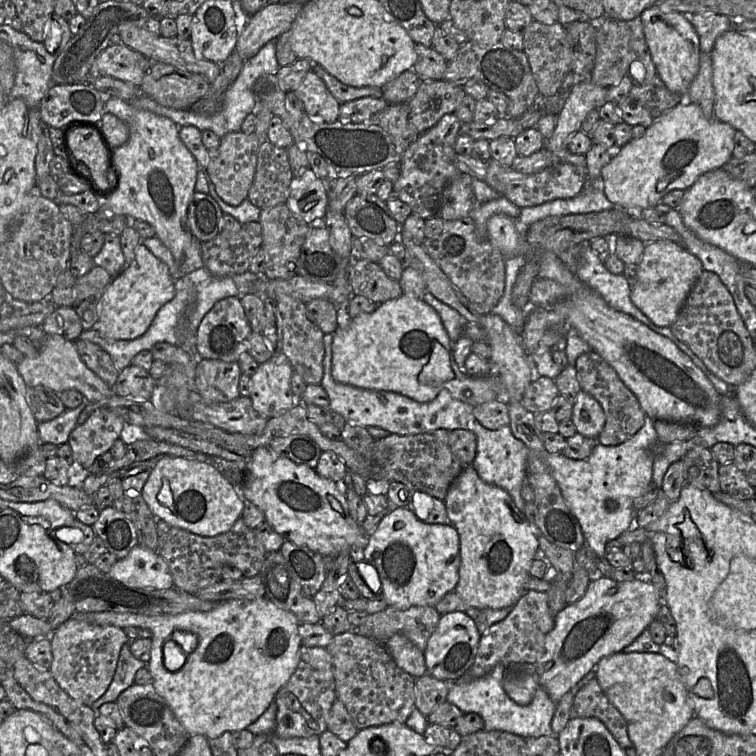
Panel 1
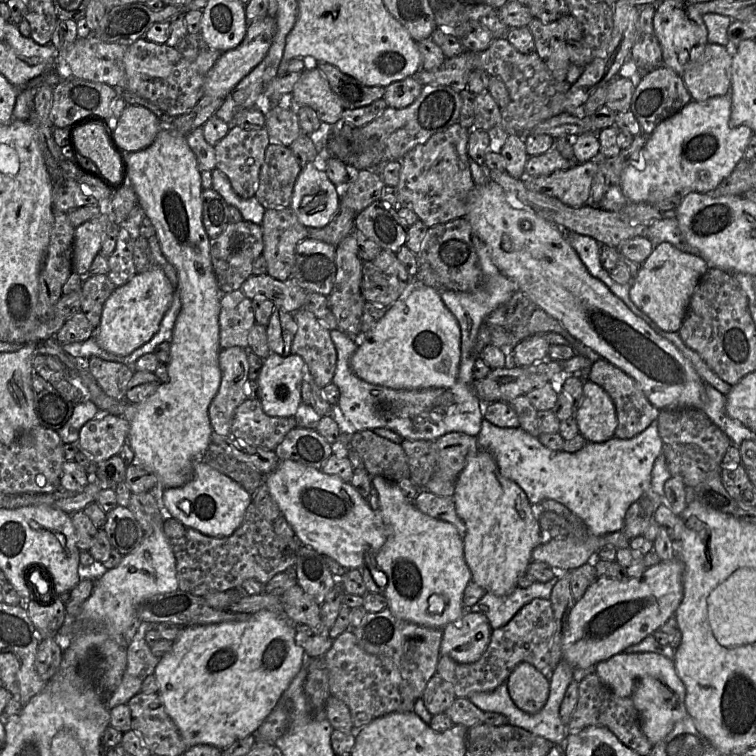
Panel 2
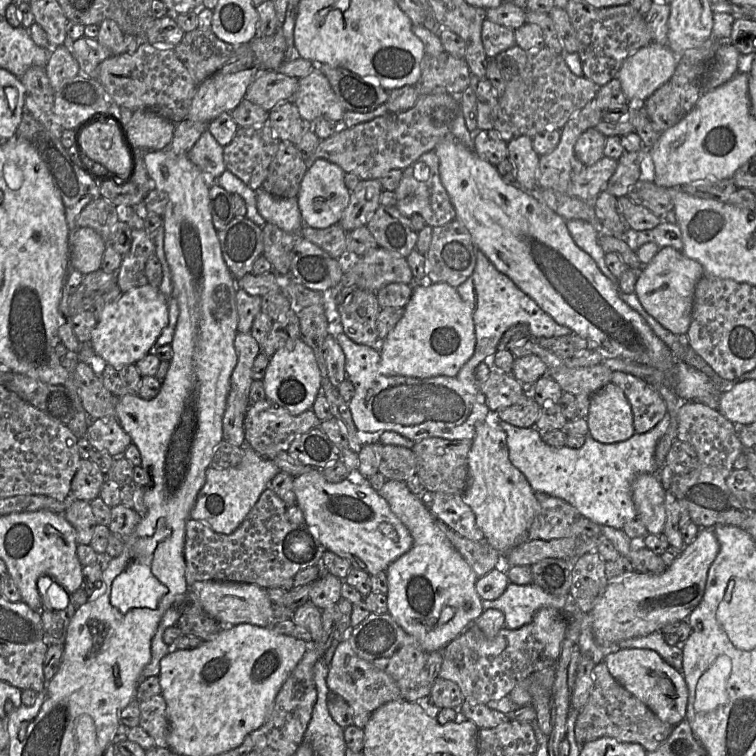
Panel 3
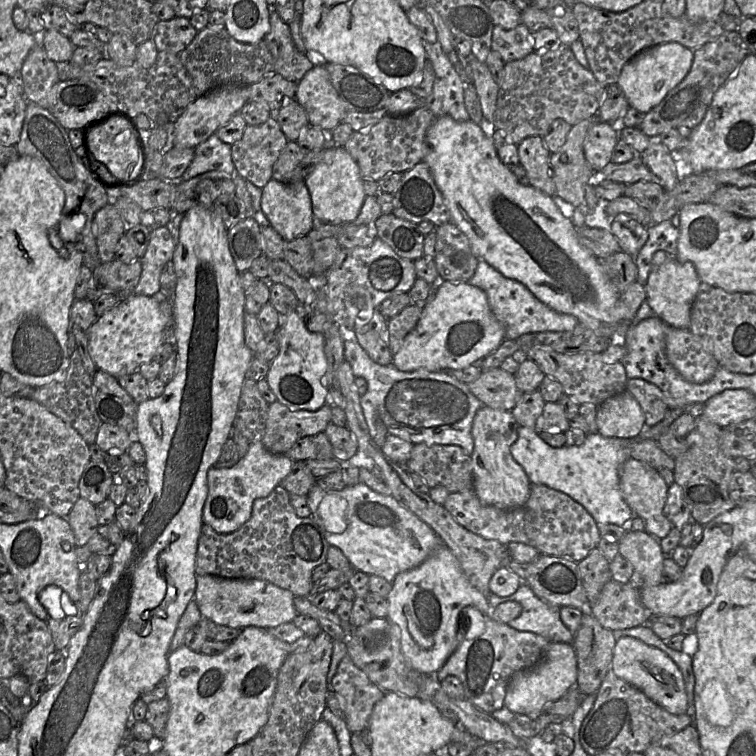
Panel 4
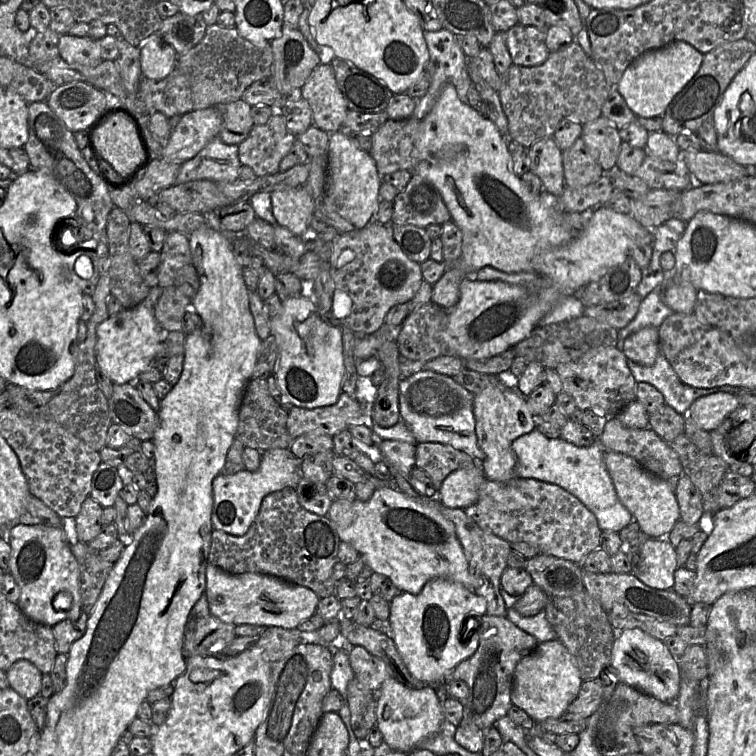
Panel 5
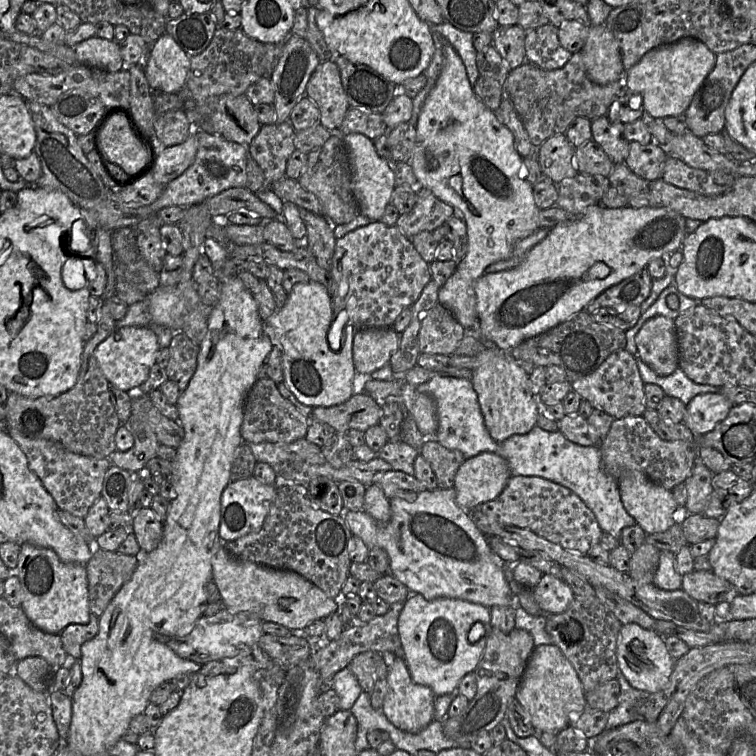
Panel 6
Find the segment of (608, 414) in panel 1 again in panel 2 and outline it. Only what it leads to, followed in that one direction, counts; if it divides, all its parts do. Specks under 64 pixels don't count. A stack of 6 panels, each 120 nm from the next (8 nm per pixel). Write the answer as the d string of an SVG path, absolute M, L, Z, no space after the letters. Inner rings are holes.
M600 358L592 363L587 380L602 387L614 403L617 415L617 427L614 437L630 439L641 433L657 419L660 410L649 402L634 379L613 366L606 359Z

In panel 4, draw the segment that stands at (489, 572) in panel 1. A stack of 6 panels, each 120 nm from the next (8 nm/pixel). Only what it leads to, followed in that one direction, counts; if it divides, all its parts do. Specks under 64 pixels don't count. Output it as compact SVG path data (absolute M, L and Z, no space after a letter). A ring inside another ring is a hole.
M483 405L472 422L473 452L471 454L473 487L481 503L499 509L524 505L528 500L531 483L523 468L514 460L510 447L518 437L520 426L511 411Z

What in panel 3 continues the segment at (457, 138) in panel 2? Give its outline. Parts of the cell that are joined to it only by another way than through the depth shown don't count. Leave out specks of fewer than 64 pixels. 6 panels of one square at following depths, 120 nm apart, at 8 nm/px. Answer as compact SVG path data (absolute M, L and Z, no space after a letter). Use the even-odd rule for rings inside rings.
M435 150L422 154L402 170L401 180L395 193L396 208L407 218L419 214L430 227L442 226L456 219L455 209L440 179L439 159Z

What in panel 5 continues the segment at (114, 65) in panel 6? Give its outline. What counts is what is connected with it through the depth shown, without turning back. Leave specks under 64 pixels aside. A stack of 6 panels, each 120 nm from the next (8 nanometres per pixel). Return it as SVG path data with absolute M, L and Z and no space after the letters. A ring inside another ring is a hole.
M60 35L59 56L69 64L96 66L102 61L98 41L91 37Z

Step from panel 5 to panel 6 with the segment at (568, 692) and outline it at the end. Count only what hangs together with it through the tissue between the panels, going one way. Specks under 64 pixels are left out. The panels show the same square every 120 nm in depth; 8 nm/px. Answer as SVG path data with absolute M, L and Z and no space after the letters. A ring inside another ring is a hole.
M555 644L540 645L534 648L515 693L515 698L530 715L536 730L558 733L572 724L572 719L585 711L586 693L579 676L570 661Z

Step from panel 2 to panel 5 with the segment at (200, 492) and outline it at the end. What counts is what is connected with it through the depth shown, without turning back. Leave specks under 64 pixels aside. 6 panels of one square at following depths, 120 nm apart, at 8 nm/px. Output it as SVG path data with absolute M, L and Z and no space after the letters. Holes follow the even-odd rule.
M281 448L262 452L260 467L257 471L251 472L244 469L233 475L217 475L212 482L211 523L213 529L233 536L246 534L255 521L265 496L285 487L295 487L300 478L299 459L289 449Z

